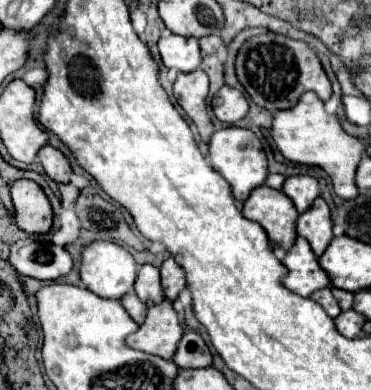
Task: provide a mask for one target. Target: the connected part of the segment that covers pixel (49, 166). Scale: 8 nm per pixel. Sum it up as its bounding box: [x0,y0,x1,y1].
[37,145,71,183]

